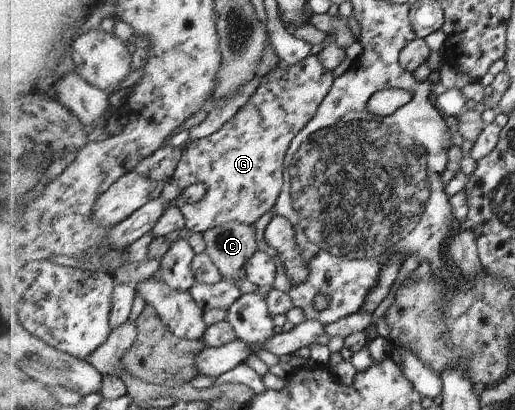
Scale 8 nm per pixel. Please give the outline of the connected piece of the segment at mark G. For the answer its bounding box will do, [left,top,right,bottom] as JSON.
[174,55,334,233]

